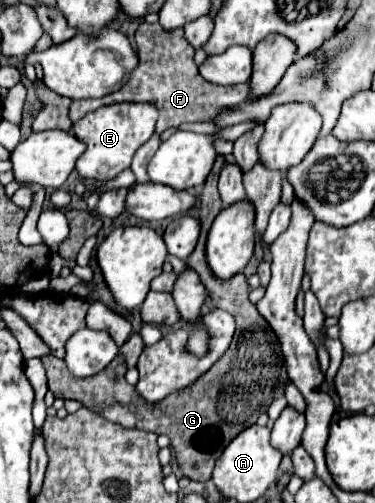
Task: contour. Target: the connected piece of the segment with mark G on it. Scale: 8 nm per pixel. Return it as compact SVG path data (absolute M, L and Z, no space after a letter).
M217 156L215 166L203 186L201 208L197 216L201 220L201 236L199 236L197 248L187 258L187 264L201 276L201 282L211 294L213 306L227 310L237 320L237 330L229 350L209 368L209 372L205 372L189 388L181 388L181 392L173 392L173 396L167 396L157 404L145 404L145 400L137 396L135 386L127 384L125 380L127 366L121 354L105 370L89 378L73 378L65 362L59 358L49 358L49 362L43 362L49 378L49 390L55 394L55 398L79 400L85 408L91 408L93 412L105 416L107 420L127 428L141 428L147 432L167 434L171 438L171 446L177 450L179 472L197 482L207 482L211 478L215 460L221 456L225 446L241 430L255 424L259 414L265 412L269 404L283 394L283 388L285 388L283 380L287 378L285 362L277 346L275 334L269 328L255 328L251 332L251 322L265 322L265 320L257 312L255 304L249 302L247 278L243 274L237 274L229 280L217 280L209 272L209 266L205 262L205 240L215 216L223 208L217 192L217 176L223 162L225 160Z

